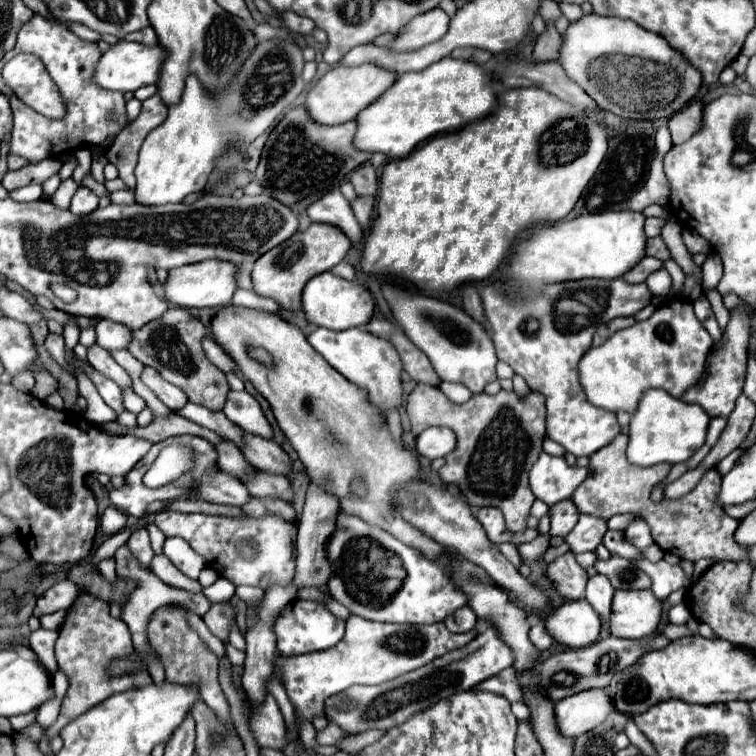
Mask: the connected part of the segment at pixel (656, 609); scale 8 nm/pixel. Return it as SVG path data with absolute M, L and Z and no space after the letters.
M615 591L609 635L619 639L647 637L657 629L661 609L661 601L651 591Z

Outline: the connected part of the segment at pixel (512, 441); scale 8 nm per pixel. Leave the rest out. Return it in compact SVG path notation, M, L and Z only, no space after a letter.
M415 385L415 389L409 395L409 405L407 405L407 415L411 421L413 429L427 429L427 427L449 427L457 435L457 445L453 453L445 457L445 465L439 469L439 477L443 483L455 485L463 491L463 495L469 499L471 507L499 507L505 515L507 529L509 531L521 531L525 529L525 519L529 515L531 503L535 501L535 495L529 489L529 471L537 457L543 451L543 439L545 439L545 401L541 393L531 391L525 397L519 397L515 391L505 391L501 389L497 395L473 395L467 403L457 405L451 403L439 387L431 385Z

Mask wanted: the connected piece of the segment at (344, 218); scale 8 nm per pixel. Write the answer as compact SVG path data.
M333 189L325 193L319 201L311 203L307 207L307 215L315 223L327 223L341 229L349 237L351 245L357 245L363 239L363 229L353 217L353 209L339 189Z

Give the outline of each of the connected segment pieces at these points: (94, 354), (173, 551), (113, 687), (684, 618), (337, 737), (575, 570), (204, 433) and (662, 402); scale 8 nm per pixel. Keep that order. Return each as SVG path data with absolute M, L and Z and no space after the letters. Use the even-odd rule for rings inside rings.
M91 345L87 359L89 359L89 363L91 363L103 377L109 377L111 381L115 381L123 391L125 391L125 389L131 389L131 377L129 377L129 373L127 373L123 367L119 367L119 365L115 363L115 359L113 359L105 349L101 349L99 345Z
M180 537L167 538L163 545L163 554L187 577L197 579L205 567L205 559L197 555L190 545Z
M89 593L83 595L75 603L75 609L67 615L65 623L61 625L59 639L55 643L55 659L57 659L59 671L63 671L69 679L69 689L63 697L61 713L57 717L57 721L45 731L45 735L39 743L43 753L51 755L51 749L47 745L49 737L59 735L59 731L67 723L71 723L71 719L79 717L93 705L105 701L113 693L137 689L141 685L151 685L151 675L143 667L133 673L111 675L111 663L117 659L125 659L131 653L133 653L133 645L131 645L131 635L129 635L127 625L121 619L115 619L109 615L109 605L105 605L105 601L101 601L99 597L93 597Z
M685 603L675 605L675 607L671 607L671 609L667 611L667 621L669 621L669 623L677 623L677 625L681 625L681 623L687 623L691 617L693 617L693 615L689 613L689 609L687 609Z
M329 723L329 727L325 731L317 733L317 741L321 745L325 745L325 743L341 743L345 737L347 737L345 731L339 725L333 725L333 723Z
M571 551L559 555L553 563L549 563L547 575L565 599L573 601L573 599L581 599L585 595L585 583L589 579L589 575L585 569L579 567L579 563L575 561L575 555Z
M171 415L171 417L155 417L151 421L151 425L147 427L137 427L131 435L137 435L137 437L143 437L143 439L149 439L151 443L157 443L157 441L163 441L167 437L173 437L173 435L197 435L197 437L203 437L207 441L211 441L213 445L217 445L219 441L223 441L219 435L215 435L211 429L205 429L205 427L197 427L193 421L189 419L183 419L181 415Z
M649 389L649 393L643 393L639 407L629 423L631 431L627 459L639 467L651 467L657 463L683 463L705 445L709 421L711 417L699 405L685 403L665 393L663 389Z

